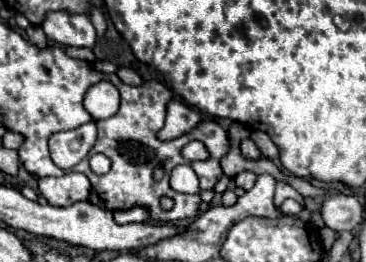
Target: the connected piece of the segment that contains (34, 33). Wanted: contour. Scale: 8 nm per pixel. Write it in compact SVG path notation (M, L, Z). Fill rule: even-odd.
M29 26L29 28L27 28L27 36L29 36L29 40L31 40L37 48L47 48L47 46L49 46L49 40L47 40L47 36L43 34L41 26Z

